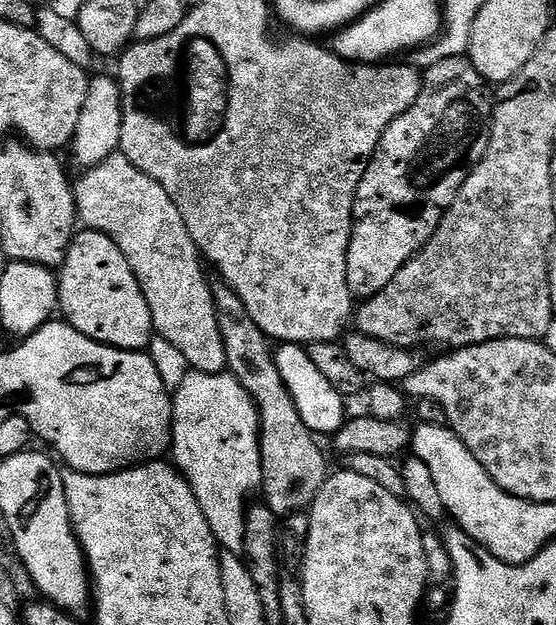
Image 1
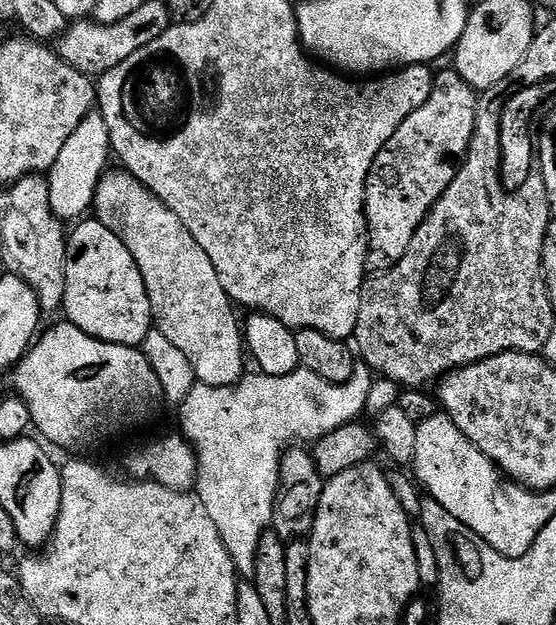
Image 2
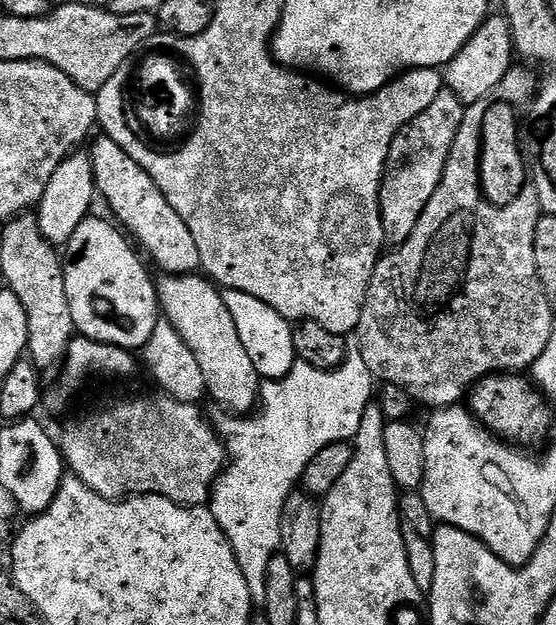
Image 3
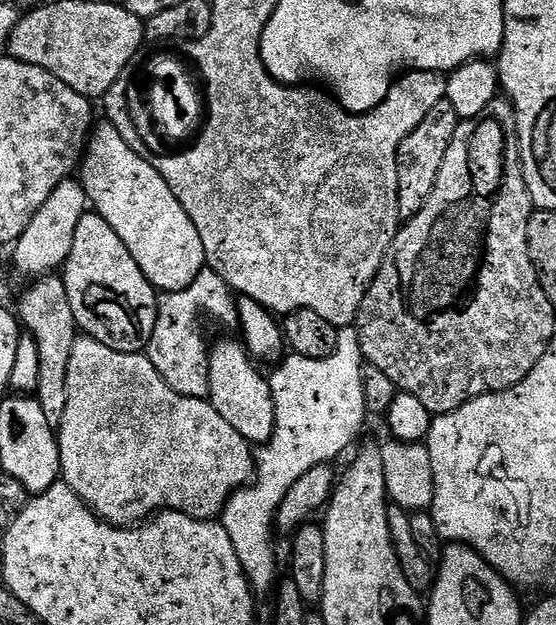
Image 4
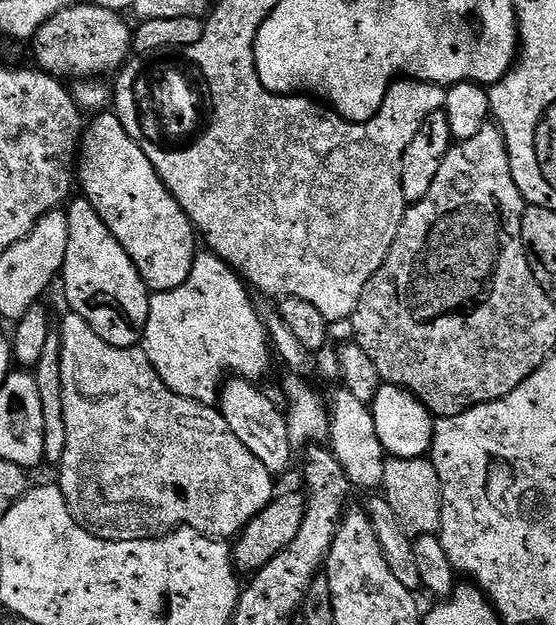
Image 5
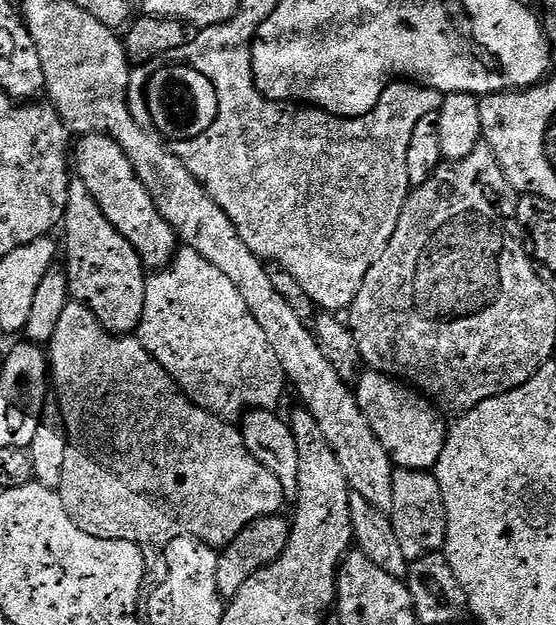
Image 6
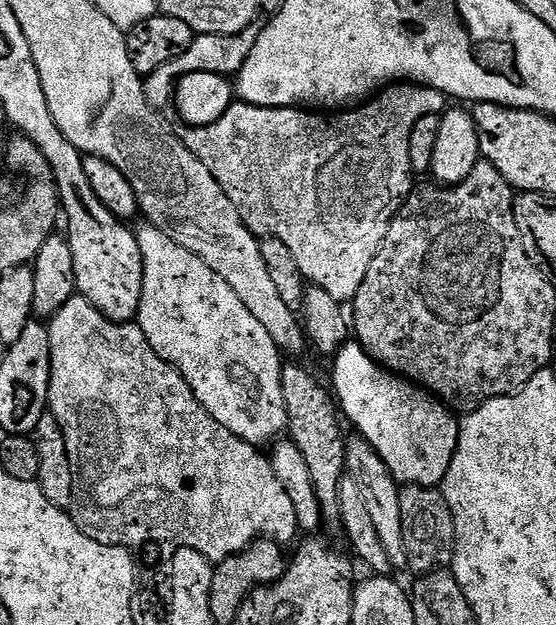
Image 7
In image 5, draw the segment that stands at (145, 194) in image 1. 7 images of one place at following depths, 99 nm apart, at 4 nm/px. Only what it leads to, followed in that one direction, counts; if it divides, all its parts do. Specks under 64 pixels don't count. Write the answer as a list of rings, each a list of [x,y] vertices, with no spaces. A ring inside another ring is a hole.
[[[229,379],[220,389],[218,410],[224,415],[230,430],[234,430],[242,446],[246,446],[246,450],[250,450],[250,454],[254,454],[254,458],[258,458],[258,462],[266,466],[266,470],[280,474],[291,466],[294,445],[290,438],[287,415],[282,411],[281,405],[279,408],[260,386],[250,380]]]

